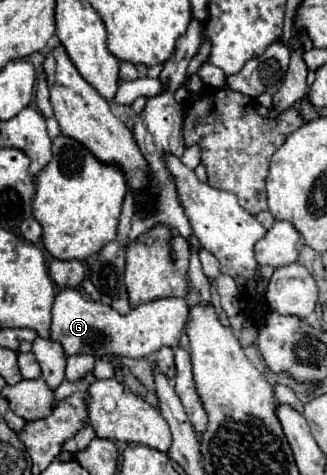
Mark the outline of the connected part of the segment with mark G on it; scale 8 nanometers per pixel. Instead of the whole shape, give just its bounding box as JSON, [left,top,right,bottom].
[49,287,189,357]

